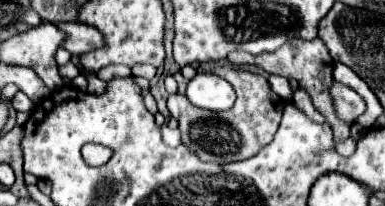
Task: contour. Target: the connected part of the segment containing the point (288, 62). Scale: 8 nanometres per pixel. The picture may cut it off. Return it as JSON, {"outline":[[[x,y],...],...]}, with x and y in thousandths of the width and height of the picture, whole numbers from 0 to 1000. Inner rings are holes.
{"outline":[[[813,184],[813,194],[756,194],[751,214],[735,214],[730,233],[719,233],[714,252],[673,262],[673,272],[657,272],[647,252],[616,243],[616,252],[600,252],[590,272],[590,291],[616,311],[616,320],[652,320],[652,311],[662,311],[694,359],[725,359],[725,369],[740,369],[740,379],[777,388],[777,408],[808,456],[818,524],[844,563],[849,602],[865,621],[870,680],[896,680],[906,660],[906,631],[912,631],[917,592],[891,592],[886,573],[875,573],[870,505],[865,505],[860,447],[855,447],[860,417],[865,417],[865,320],[870,320],[870,301],[855,272],[855,243],[844,233],[839,194],[829,194],[829,184]]]}

